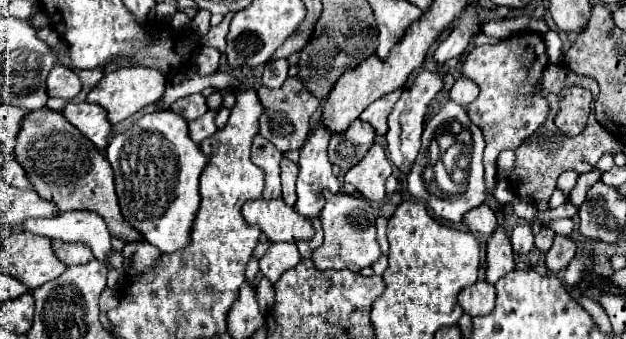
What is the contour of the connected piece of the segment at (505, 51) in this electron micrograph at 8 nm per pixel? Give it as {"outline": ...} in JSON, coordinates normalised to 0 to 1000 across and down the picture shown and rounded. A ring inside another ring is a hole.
{"outline":[[[843,97],[818,103],[792,133],[773,130],[757,142],[738,180],[735,221],[754,233],[767,257],[760,298],[748,310],[748,339],[773,386],[773,493],[776,493],[776,552],[780,569],[792,558],[792,469],[805,440],[827,440],[872,351],[879,310],[863,274],[863,215],[875,192],[872,127],[859,109],[859,156],[847,127]]]}

